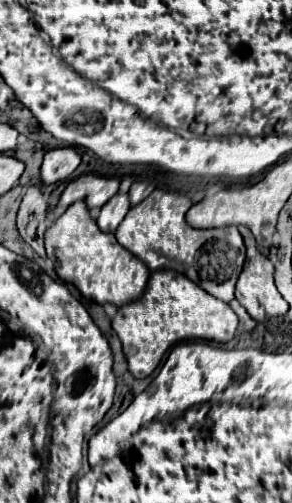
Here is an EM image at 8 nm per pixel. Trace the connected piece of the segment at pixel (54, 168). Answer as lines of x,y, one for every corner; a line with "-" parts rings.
57,147
45,153
41,165
41,179
45,185
53,185
69,177
81,163
81,155
71,147

